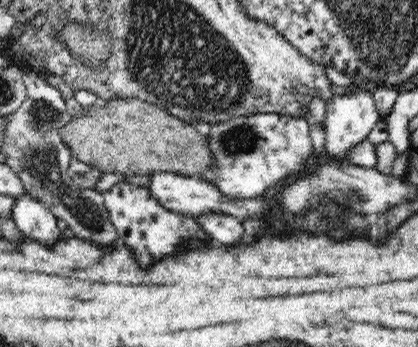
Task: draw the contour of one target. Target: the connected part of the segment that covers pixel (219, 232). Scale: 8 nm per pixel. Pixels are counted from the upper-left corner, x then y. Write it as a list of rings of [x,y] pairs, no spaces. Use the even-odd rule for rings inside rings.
[[[205,214],[196,216],[204,232],[223,245],[236,245],[243,240],[242,220],[231,215]]]

